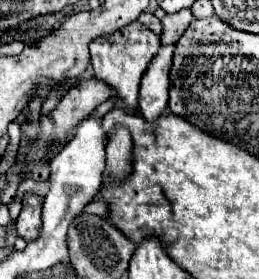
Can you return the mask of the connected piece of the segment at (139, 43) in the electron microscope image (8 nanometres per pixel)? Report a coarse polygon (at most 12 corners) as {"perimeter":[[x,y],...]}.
{"perimeter":[[138,21],[90,45],[94,75],[130,113],[160,37]]}

